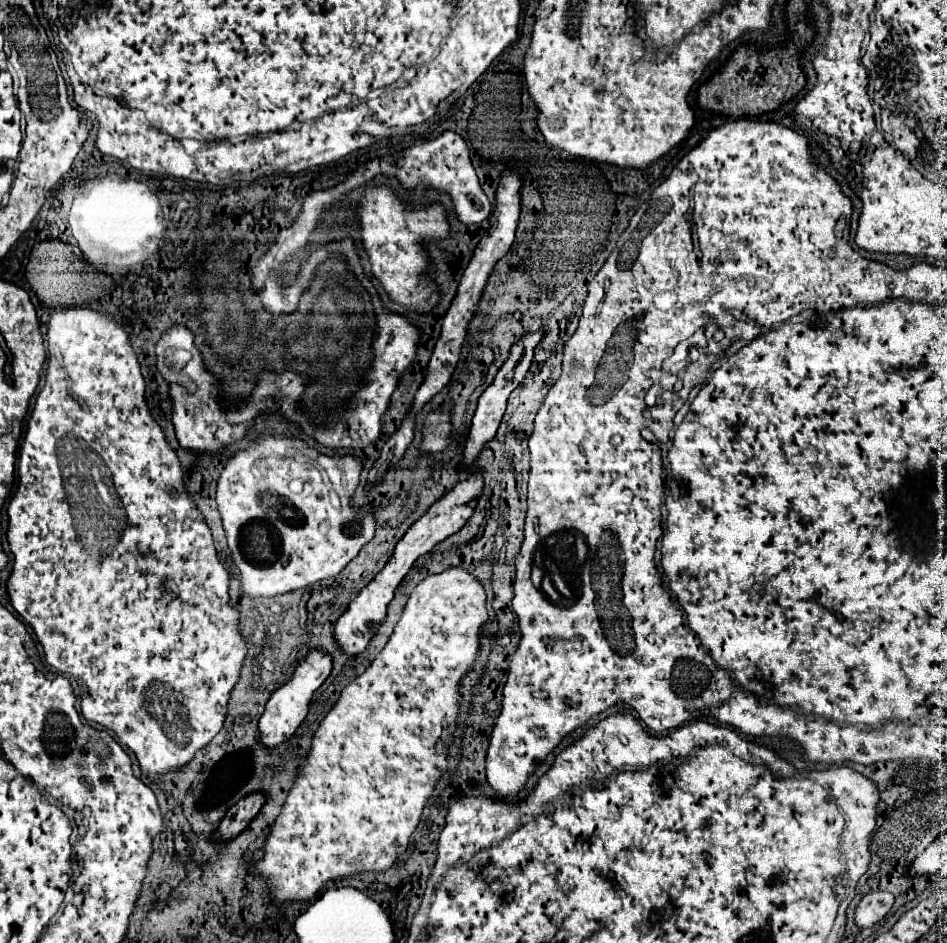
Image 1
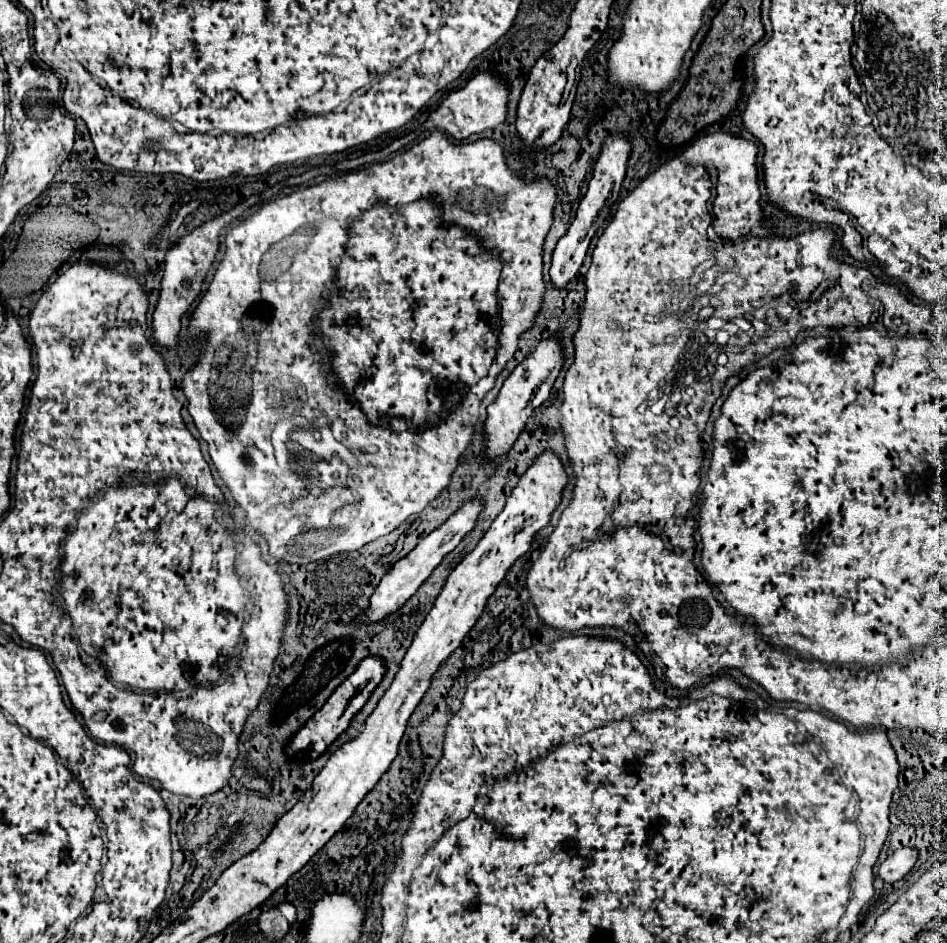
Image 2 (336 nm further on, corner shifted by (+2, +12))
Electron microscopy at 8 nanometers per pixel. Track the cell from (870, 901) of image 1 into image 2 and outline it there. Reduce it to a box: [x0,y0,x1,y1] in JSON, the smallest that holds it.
[879,848,917,884]

